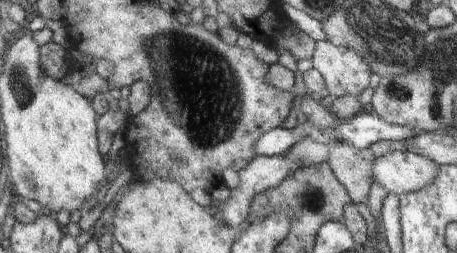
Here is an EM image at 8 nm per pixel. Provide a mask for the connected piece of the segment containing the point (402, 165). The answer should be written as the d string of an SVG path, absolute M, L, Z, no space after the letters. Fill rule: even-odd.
M391 152L385 156L375 157L373 162L373 182L381 182L387 188L388 194L403 194L419 192L421 188L429 188L433 180L440 174L440 165L436 161L417 156L414 152Z

